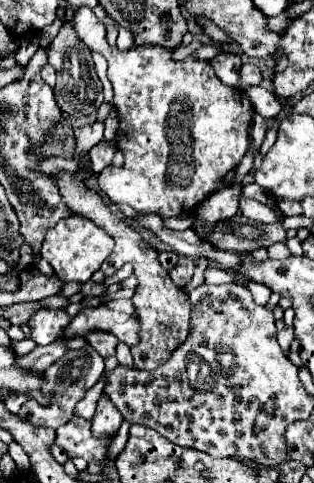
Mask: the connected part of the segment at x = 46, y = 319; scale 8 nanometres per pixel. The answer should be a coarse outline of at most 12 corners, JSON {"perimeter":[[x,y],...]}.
{"perimeter":[[41,308],[27,320],[30,338],[47,346],[63,336],[65,310]]}

